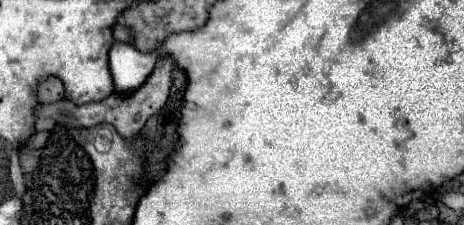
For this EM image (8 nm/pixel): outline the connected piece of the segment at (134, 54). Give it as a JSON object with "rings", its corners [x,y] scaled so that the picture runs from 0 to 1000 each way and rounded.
{"rings":[[[248,191],[235,227],[235,307],[248,413],[278,418],[297,396],[325,333],[334,244],[300,236],[278,191]]]}

